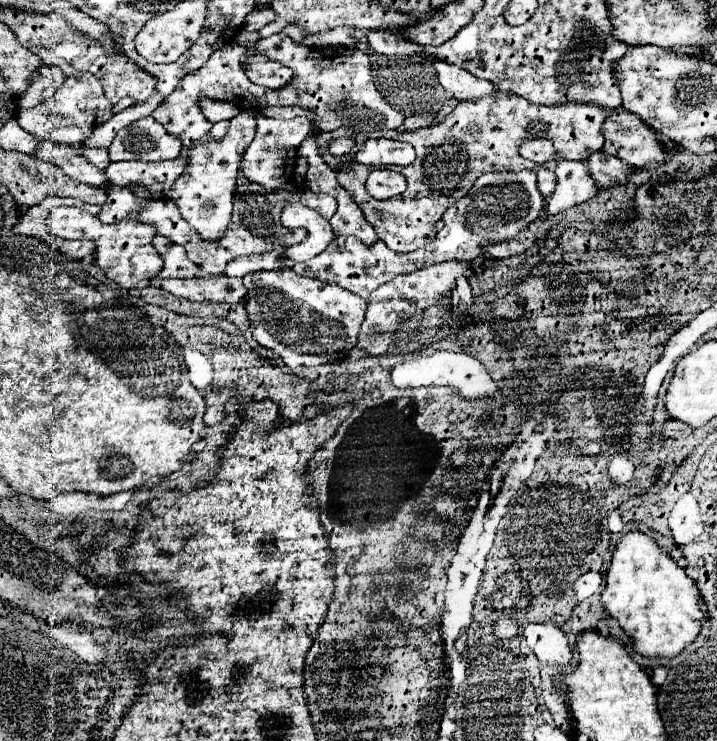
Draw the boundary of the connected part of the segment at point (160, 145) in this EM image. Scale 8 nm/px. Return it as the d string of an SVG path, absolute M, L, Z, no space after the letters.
M142 117L140 121L120 129L108 147L112 161L142 159L142 161L164 161L178 157L180 139L166 133L162 123L154 117Z

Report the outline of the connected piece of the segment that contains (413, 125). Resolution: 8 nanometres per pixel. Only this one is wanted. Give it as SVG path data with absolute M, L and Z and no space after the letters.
M408 117L406 121L404 121L404 131L416 131L416 129L422 129L422 127L428 127L428 125L432 125L432 117Z

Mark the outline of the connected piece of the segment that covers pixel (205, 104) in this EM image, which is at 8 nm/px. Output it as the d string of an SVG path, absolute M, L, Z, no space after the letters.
M200 101L200 107L204 109L204 117L208 117L208 121L216 123L222 119L232 119L236 117L236 113L240 113L240 109L232 103L224 103L224 101Z

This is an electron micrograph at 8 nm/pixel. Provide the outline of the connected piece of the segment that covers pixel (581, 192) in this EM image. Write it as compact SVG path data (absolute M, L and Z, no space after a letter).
M558 159L554 173L558 177L558 183L546 207L548 215L562 213L572 205L588 201L598 191L598 185L592 181L592 177L588 177L588 169L584 169L582 161Z

